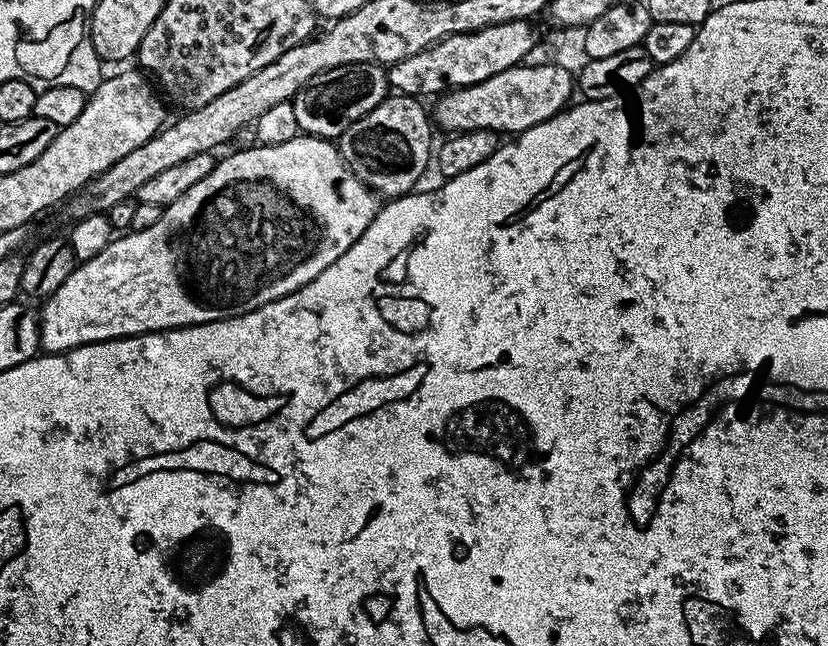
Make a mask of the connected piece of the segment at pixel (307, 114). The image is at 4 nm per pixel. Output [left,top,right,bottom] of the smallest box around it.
[291,64,390,141]

